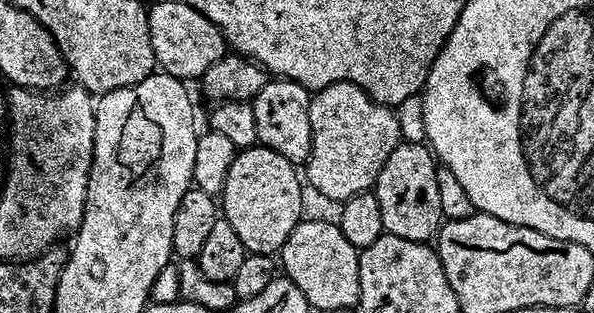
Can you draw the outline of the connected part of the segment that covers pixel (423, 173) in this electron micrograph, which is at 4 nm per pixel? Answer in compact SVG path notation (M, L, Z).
M401 141L394 152L390 152L374 187L378 208L382 208L382 224L387 233L415 242L435 239L444 218L438 196L437 165L437 159L424 142Z

